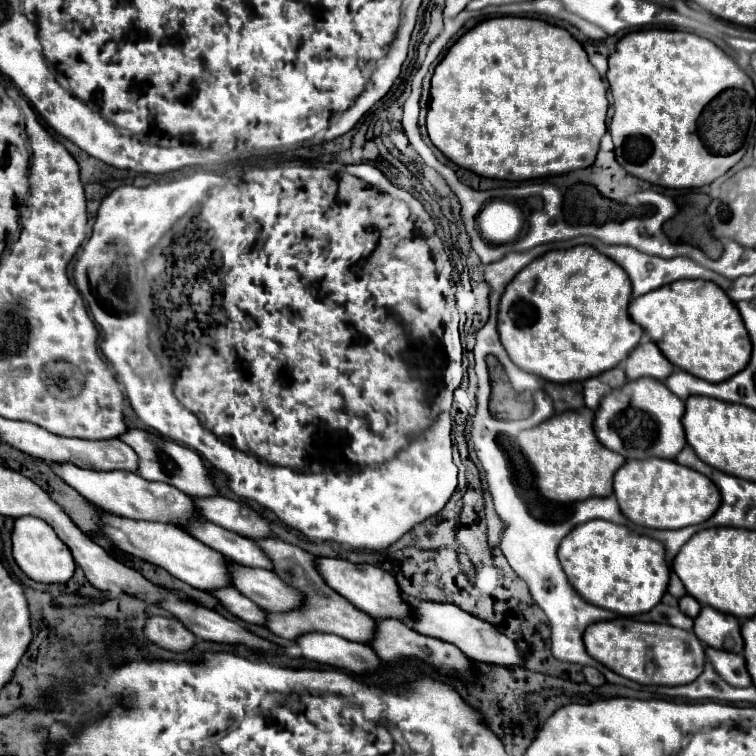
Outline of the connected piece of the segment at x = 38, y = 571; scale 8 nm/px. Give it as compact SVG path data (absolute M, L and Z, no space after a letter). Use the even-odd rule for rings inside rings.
M22 516L14 522L12 530L12 556L16 564L22 568L22 572L32 578L34 582L44 582L44 584L54 584L54 582L68 582L74 576L76 562L72 558L70 548L58 540L54 528L46 524L40 518L34 516Z

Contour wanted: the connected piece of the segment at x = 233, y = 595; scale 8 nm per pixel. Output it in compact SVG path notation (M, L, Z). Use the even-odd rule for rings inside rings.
M222 588L212 592L232 614L236 614L238 618L242 618L244 622L252 622L252 624L262 624L264 626L264 610L254 604L252 600L248 600L244 594L236 592L236 588Z

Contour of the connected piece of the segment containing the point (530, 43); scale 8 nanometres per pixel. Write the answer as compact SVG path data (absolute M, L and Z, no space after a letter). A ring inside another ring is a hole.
M500 16L500 18L488 18L468 30L444 56L444 60L436 66L432 76L432 88L430 88L430 106L426 116L426 128L432 144L454 164L460 168L472 170L478 176L484 178L496 178L496 180L508 180L508 182L522 182L522 180L536 180L546 176L558 176L572 170L588 168L594 164L598 154L600 138L606 134L606 112L608 112L608 98L606 98L606 86L596 72L596 68L590 64L584 48L570 36L568 30L546 24L542 20L532 18L516 18L516 16Z

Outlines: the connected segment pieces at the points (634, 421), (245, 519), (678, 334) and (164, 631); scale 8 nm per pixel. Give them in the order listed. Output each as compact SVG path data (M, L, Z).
M646 376L634 382L626 382L616 388L616 392L604 396L594 418L594 428L596 436L600 430L600 442L606 448L612 448L612 452L620 452L626 460L644 460L652 456L674 460L676 452L686 446L682 416L684 402L672 396L664 382Z
M224 496L194 498L194 500L202 518L218 526L224 526L230 532L242 534L246 538L274 536L270 524L258 512L254 512L246 502L224 498Z
M678 280L640 298L628 306L632 322L658 344L662 354L678 368L708 382L724 382L740 372L752 352L748 330L736 304L720 286L706 280Z
M162 616L150 618L146 622L144 634L158 646L172 652L188 652L196 644L196 636L188 628L184 628L182 622Z

